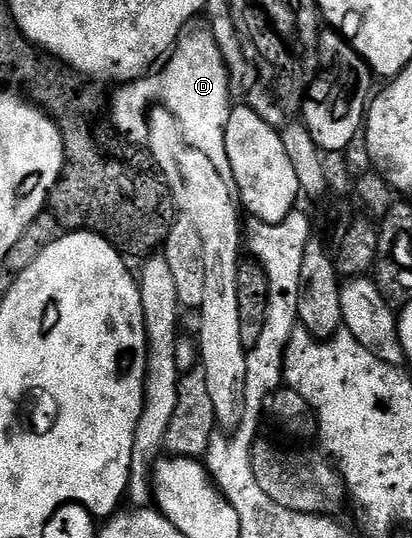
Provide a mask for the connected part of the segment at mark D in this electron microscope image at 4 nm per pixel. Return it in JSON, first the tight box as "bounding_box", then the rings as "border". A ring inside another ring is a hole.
{"bounding_box":[109,26,233,177],"border":[[[188,26],[183,29],[183,33],[175,41],[175,46],[166,57],[162,67],[152,71],[141,80],[132,80],[131,83],[118,85],[114,89],[116,91],[115,97],[112,100],[110,97],[109,100],[111,124],[129,143],[143,146],[147,143],[147,114],[149,109],[154,104],[168,108],[173,114],[173,118],[177,118],[181,134],[187,139],[189,146],[201,150],[201,154],[205,154],[205,158],[209,158],[209,162],[213,162],[213,166],[217,168],[220,174],[230,177],[231,168],[229,155],[226,154],[225,136],[226,123],[229,122],[233,107],[231,76],[227,73],[227,60],[223,57],[224,49],[215,41],[215,36],[211,33],[210,27],[195,27]]]}

